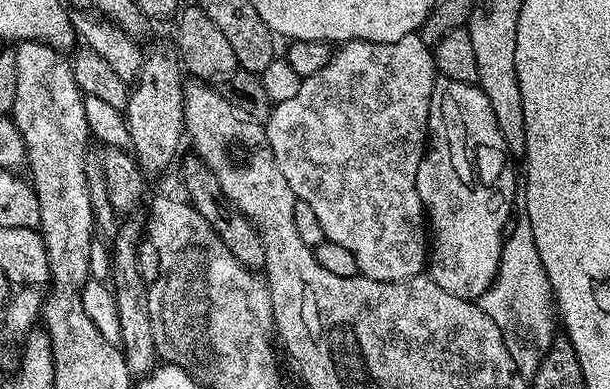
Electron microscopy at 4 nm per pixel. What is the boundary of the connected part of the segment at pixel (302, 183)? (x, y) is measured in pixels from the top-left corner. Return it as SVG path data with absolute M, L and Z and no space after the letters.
M410 36L398 42L347 42L334 53L333 60L327 68L323 68L323 72L315 72L315 76L302 81L299 92L295 92L291 100L276 103L264 123L267 140L275 152L275 164L279 164L287 184L291 184L291 192L298 200L311 204L319 224L323 224L326 239L348 248L351 256L355 256L358 271L376 282L403 282L418 277L427 266L427 215L417 191L417 173L427 149L429 109L433 85L438 77L434 51L423 44L419 36Z

